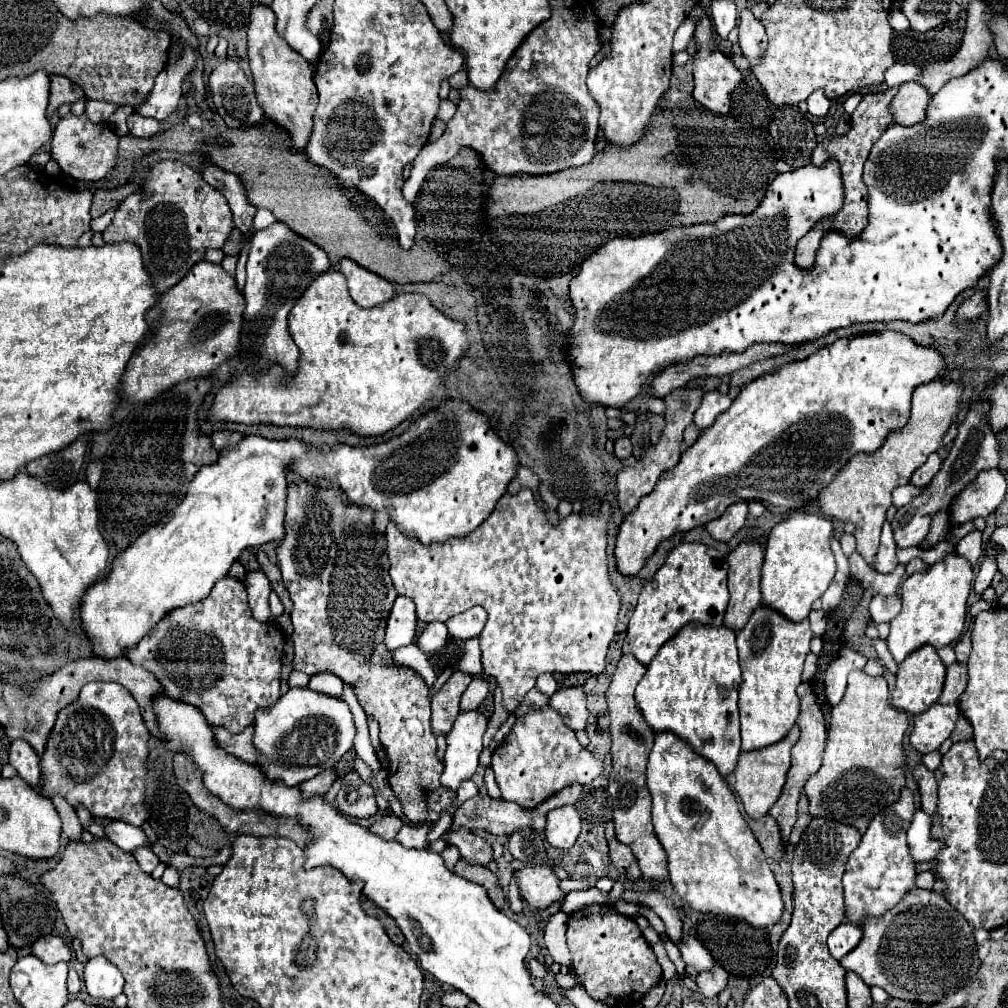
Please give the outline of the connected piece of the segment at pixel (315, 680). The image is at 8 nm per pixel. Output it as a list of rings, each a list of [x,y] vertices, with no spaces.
[[[321,671],[321,673],[313,675],[309,681],[309,687],[313,691],[325,693],[325,695],[337,695],[337,697],[343,695],[343,681],[329,671]]]

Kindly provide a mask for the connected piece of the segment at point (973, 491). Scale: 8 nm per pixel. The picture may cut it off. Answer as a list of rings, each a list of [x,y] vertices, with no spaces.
[[[999,469],[981,471],[965,491],[951,505],[951,523],[959,525],[975,517],[987,517],[993,513],[1005,497],[1007,481]]]

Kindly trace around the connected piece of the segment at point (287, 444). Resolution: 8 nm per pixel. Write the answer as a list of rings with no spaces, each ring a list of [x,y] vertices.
[[[459,401],[443,403],[439,411],[419,417],[403,435],[371,447],[335,445],[325,451],[323,447],[315,447],[299,439],[273,441],[247,435],[241,443],[221,449],[217,463],[205,465],[197,471],[193,483],[189,483],[185,499],[173,511],[169,523],[149,527],[127,547],[127,551],[115,557],[109,577],[87,589],[81,603],[81,627],[87,637],[97,643],[93,645],[97,647],[97,655],[113,659],[119,657],[123,649],[135,647],[169,611],[205,599],[215,581],[229,573],[229,567],[243,549],[281,541],[285,537],[285,499],[291,473],[301,479],[321,477],[337,483],[347,499],[357,507],[367,507],[375,513],[383,511],[403,535],[409,535],[423,545],[433,545],[445,543],[453,537],[465,537],[477,529],[495,509],[497,499],[515,477],[515,469],[517,455],[513,447],[505,445],[495,435],[481,413]]]

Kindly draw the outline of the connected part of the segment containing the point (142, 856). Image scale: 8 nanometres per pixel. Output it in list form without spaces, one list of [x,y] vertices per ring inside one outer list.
[[[141,847],[141,849],[135,853],[135,859],[137,859],[137,863],[141,865],[141,869],[145,869],[147,873],[153,873],[153,869],[161,863],[159,857],[157,857],[149,847]]]

